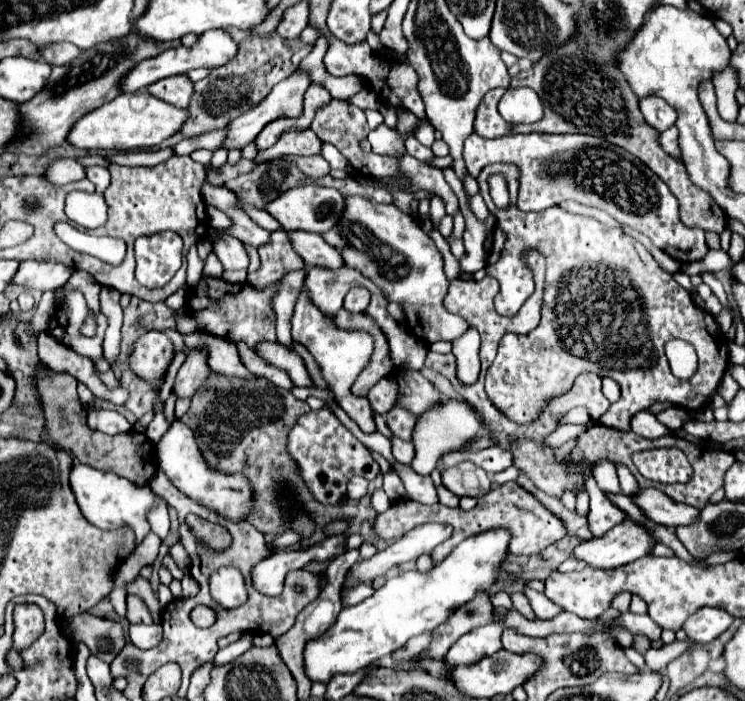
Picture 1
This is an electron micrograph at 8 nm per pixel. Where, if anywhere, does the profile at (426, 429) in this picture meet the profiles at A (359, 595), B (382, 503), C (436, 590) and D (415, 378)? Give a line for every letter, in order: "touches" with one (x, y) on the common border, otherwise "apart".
A: apart
B: apart
C: apart
D: touches (431, 408)

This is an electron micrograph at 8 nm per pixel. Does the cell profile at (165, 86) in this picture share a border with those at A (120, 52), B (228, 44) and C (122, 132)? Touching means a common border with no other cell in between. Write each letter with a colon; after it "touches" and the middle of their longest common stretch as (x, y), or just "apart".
A: apart
B: touches (165, 77)
C: touches (164, 100)

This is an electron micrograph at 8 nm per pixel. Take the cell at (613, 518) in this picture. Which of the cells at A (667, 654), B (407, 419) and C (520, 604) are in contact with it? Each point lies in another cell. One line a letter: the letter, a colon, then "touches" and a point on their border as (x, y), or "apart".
A: apart
B: apart
C: apart

